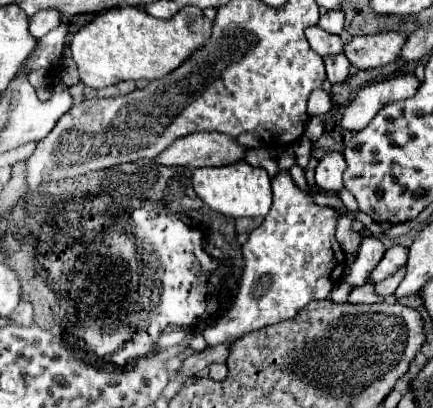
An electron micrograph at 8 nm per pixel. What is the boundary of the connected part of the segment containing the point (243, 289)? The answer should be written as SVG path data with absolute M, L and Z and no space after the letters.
M278 171L272 177L272 193L274 201L270 213L242 247L246 267L232 307L204 331L204 339L210 347L232 343L252 331L292 319L314 299L328 299L346 269L346 255L334 237L338 213L330 207L316 205L312 197L294 183L290 171Z

